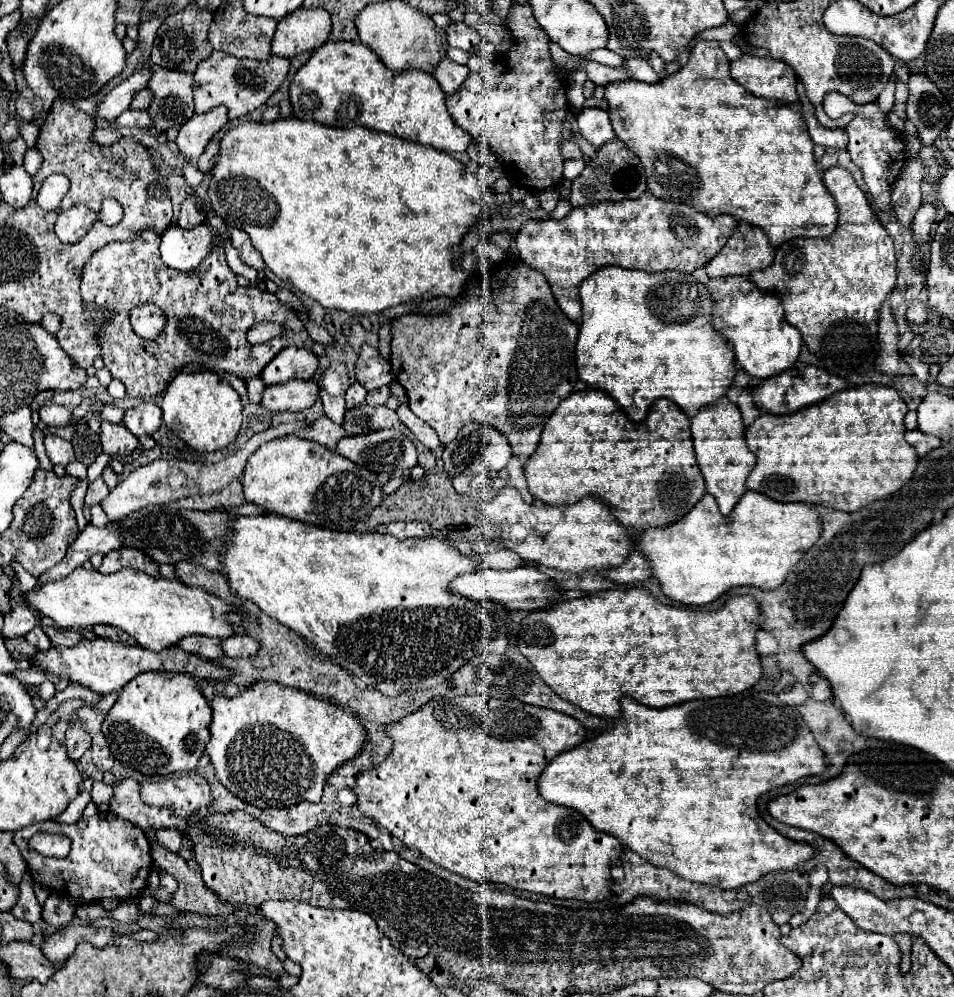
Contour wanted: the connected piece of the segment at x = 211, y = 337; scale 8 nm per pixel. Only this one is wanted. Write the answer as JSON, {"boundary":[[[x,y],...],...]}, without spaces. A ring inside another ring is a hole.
{"boundary":[[[142,232],[136,240],[130,242],[112,242],[104,246],[102,250],[94,252],[94,256],[86,262],[84,274],[82,274],[82,298],[88,304],[98,304],[110,312],[114,312],[112,322],[100,332],[100,344],[102,344],[102,358],[110,374],[118,380],[124,382],[126,386],[126,396],[128,398],[150,398],[156,396],[164,390],[168,380],[172,378],[172,372],[178,370],[180,366],[186,366],[190,362],[204,364],[206,368],[220,368],[226,370],[242,380],[254,378],[262,372],[262,368],[286,346],[304,346],[312,350],[318,358],[326,354],[324,346],[318,342],[312,342],[312,338],[306,332],[306,326],[298,318],[298,314],[282,304],[274,294],[260,290],[258,286],[242,288],[236,282],[236,274],[228,268],[226,264],[226,254],[220,244],[214,244],[210,254],[204,258],[202,266],[190,272],[176,272],[170,270],[162,260],[158,252],[160,244],[160,234],[156,232]],[[140,304],[156,304],[164,316],[166,316],[166,326],[162,330],[162,342],[152,342],[140,338],[128,320],[128,310]],[[258,322],[276,322],[286,328],[286,334],[280,338],[272,338],[262,344],[250,344],[246,334],[248,330],[258,324]]]}

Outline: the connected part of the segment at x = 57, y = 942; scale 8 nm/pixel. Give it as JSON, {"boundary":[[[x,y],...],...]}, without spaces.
{"boundary":[[[70,924],[66,928],[62,928],[60,932],[56,932],[52,938],[48,938],[42,946],[44,956],[52,962],[64,962],[68,956],[74,954],[76,946],[80,942],[90,942],[96,948],[104,948],[106,944],[112,944],[116,932],[108,926],[86,926],[86,924]]]}

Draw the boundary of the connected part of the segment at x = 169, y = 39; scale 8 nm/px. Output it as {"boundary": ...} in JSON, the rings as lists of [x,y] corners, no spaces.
{"boundary":[[[188,4],[182,12],[174,14],[174,16],[168,16],[164,20],[164,24],[156,32],[156,40],[154,40],[150,62],[156,64],[156,66],[162,66],[162,68],[168,68],[168,70],[194,74],[198,62],[208,58],[210,52],[214,50],[208,44],[210,22],[212,22],[212,14],[210,12],[198,12],[196,4]]]}

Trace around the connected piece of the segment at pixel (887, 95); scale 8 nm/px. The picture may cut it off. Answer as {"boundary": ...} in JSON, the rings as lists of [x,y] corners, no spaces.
{"boundary":[[[892,75],[877,98],[878,107],[885,113],[891,111],[895,100],[896,76]]]}

